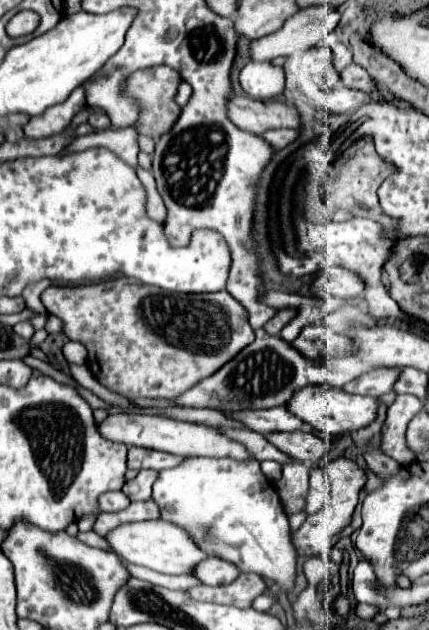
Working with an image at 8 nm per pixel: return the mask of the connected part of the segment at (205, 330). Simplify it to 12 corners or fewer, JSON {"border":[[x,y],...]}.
{"border":[[227,291],[41,293],[97,381],[177,399],[255,339]]}

